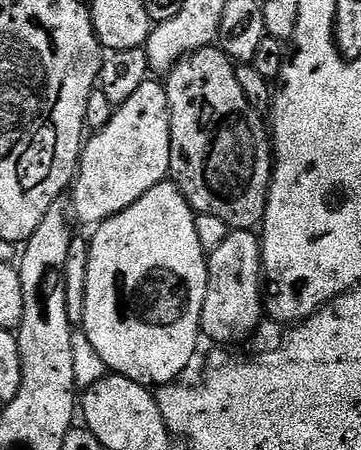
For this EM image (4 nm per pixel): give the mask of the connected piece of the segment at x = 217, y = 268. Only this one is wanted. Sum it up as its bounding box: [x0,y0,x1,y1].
[201,230,267,342]

